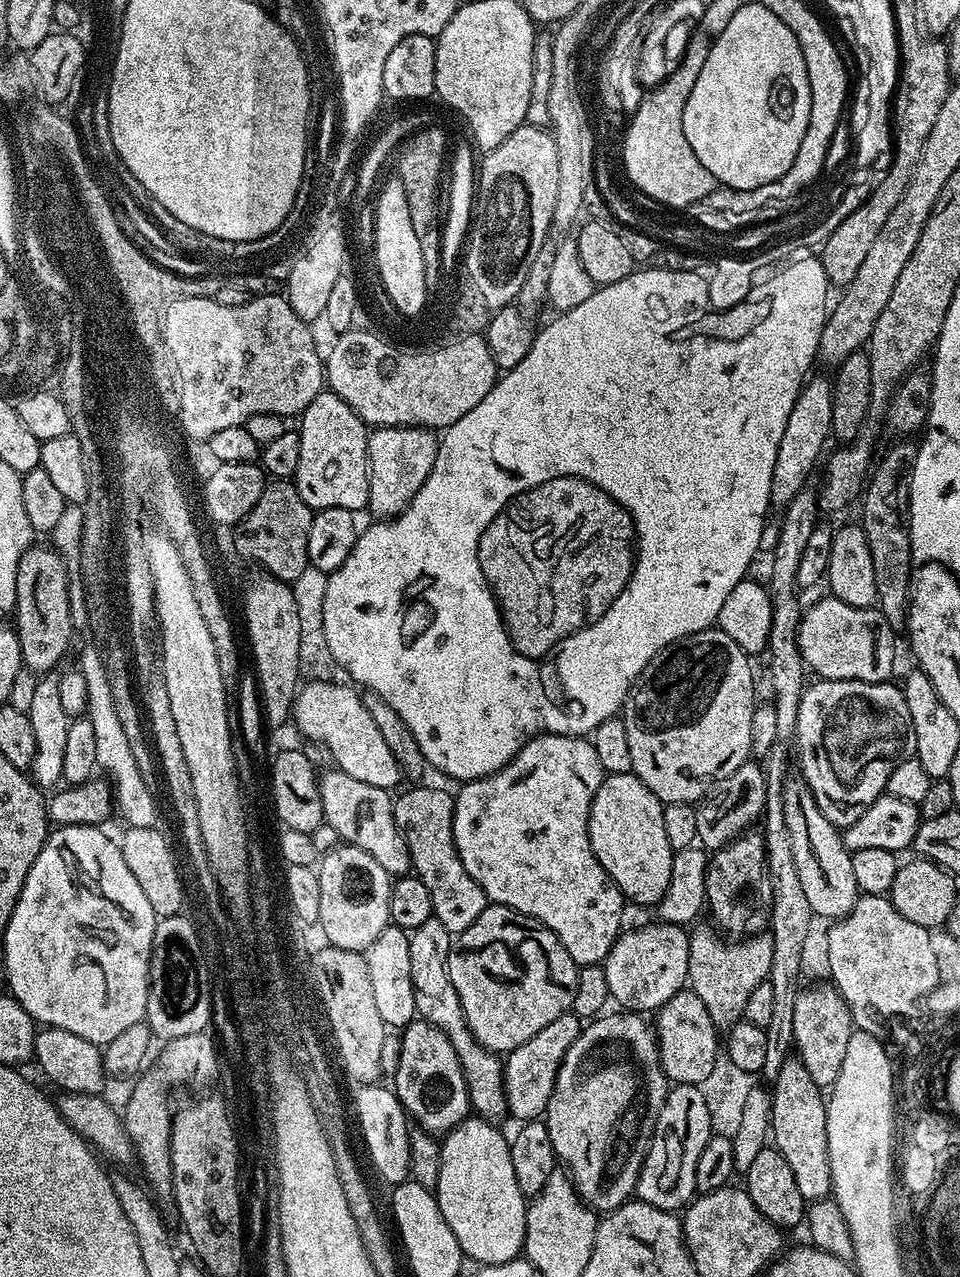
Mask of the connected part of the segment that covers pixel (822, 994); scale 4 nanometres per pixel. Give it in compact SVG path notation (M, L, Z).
M828 986L810 992L801 991L794 1002L793 1040L794 1052L810 1070L810 1078L821 1086L835 1084L846 1058L846 1045L854 1031L851 1010L835 987Z

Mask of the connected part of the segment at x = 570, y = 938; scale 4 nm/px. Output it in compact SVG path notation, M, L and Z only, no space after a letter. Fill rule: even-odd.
M537 734L520 747L520 753L513 757L504 768L499 768L496 772L491 772L488 776L477 780L461 783L459 785L460 793L457 791L454 796L456 802L454 822L452 823L454 842L458 854L462 858L462 866L466 866L470 878L474 878L474 882L478 882L478 886L488 896L491 903L512 908L516 912L521 912L523 916L529 916L540 924L545 924L560 939L562 946L566 946L570 958L574 958L577 966L600 964L608 957L608 951L616 944L616 937L622 931L620 923L624 920L624 907L626 907L620 887L612 881L610 874L606 874L606 870L598 862L588 833L588 815L592 809L592 799L600 783L604 781L605 775L602 762L598 762L598 754L594 754L591 739L582 736Z

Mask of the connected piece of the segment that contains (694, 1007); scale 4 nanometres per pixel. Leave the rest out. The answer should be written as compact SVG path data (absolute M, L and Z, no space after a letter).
M681 990L671 996L658 1010L658 1047L660 1063L669 1081L676 1084L703 1085L714 1069L718 1055L716 1036L718 1030L712 1024L710 1014L706 1014L706 1006L702 1006L702 998L691 990Z

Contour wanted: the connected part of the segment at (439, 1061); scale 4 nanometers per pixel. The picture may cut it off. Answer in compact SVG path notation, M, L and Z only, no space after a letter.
M423 1018L413 1020L403 1029L400 1042L401 1056L394 1077L394 1091L400 1104L405 1113L425 1131L431 1134L447 1133L470 1112L468 1083L460 1065L460 1055L446 1033L437 1024Z

